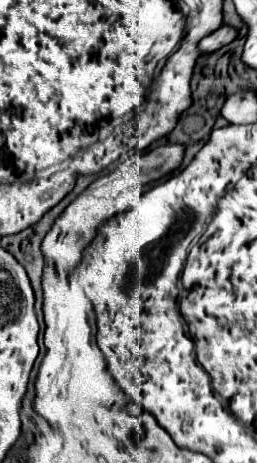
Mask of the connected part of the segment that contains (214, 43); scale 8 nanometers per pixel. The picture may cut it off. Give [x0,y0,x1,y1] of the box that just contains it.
[200,26,238,54]

